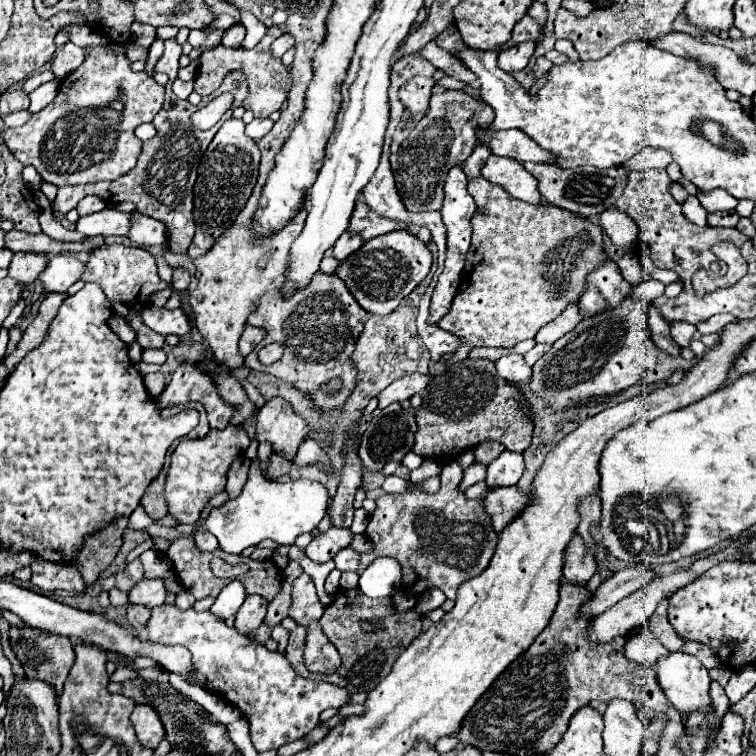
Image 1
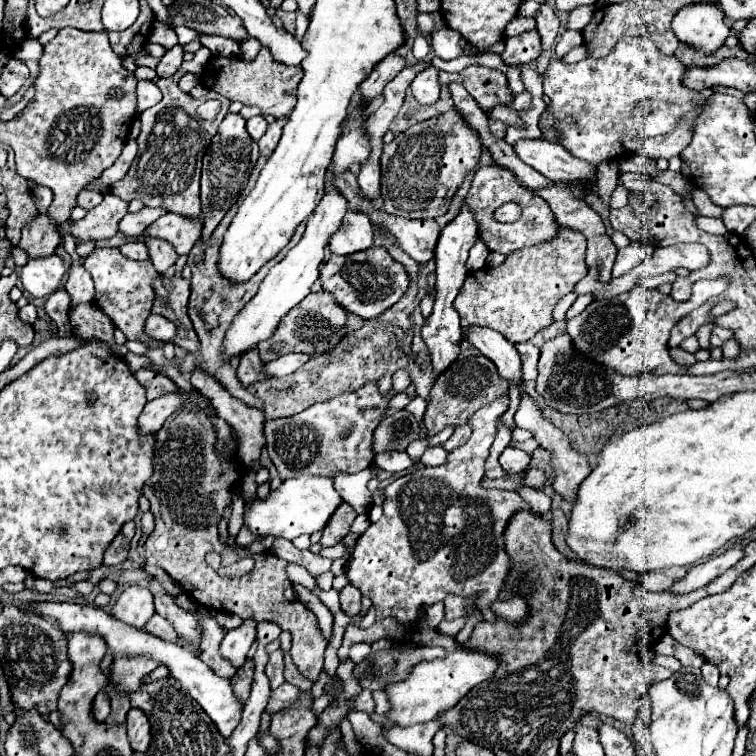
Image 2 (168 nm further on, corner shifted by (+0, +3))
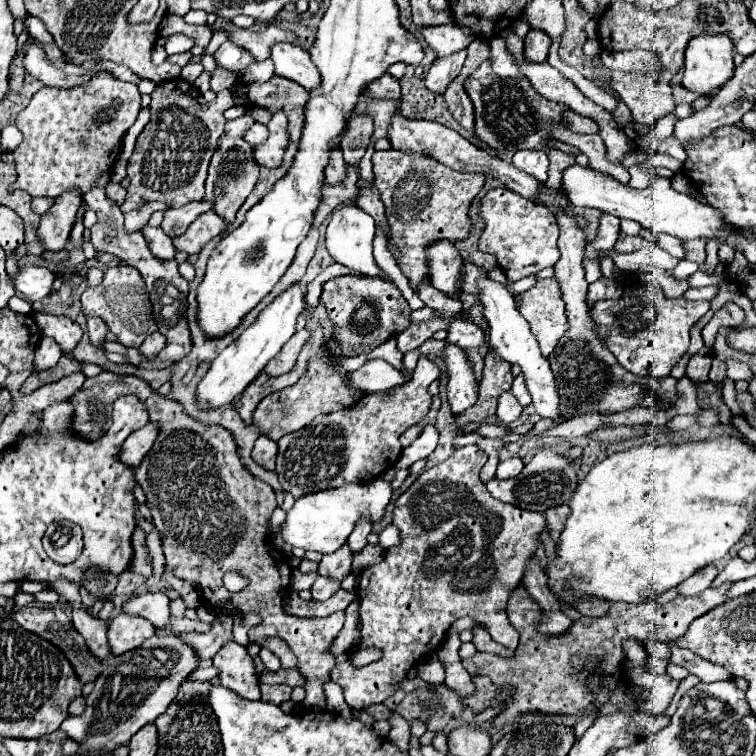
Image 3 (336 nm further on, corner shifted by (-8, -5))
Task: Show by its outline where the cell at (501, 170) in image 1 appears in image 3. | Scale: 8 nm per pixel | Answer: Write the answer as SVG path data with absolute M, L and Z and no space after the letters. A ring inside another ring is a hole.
M496 187L496 189L490 189L488 195L484 197L480 215L486 221L486 227L482 231L478 249L496 257L498 267L508 277L508 285L516 283L522 277L538 273L544 267L556 265L560 257L558 245L556 245L558 227L548 207L536 205L530 199L524 199L514 191L508 191L506 187Z

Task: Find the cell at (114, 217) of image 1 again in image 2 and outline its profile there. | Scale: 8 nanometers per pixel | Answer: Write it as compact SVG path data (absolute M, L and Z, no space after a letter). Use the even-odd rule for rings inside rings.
M142 207L138 213L126 213L122 221L118 223L120 233L128 237L138 237L144 233L148 223L154 223L160 215L164 215L164 209L152 209L152 207Z

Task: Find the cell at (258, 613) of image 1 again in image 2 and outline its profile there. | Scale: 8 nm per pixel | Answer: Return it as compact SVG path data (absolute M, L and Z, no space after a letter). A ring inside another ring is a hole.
M250 617L250 619L244 619L240 627L228 631L228 635L220 645L220 653L222 657L230 659L236 667L242 667L254 639L256 639L256 621Z

